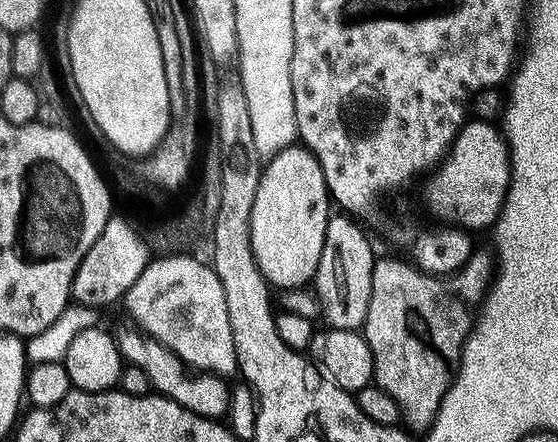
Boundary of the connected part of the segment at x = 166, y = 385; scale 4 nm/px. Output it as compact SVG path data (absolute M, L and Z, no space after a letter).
M127 325L120 331L115 331L116 347L127 365L137 366L142 368L142 372L146 372L155 393L163 394L164 397L182 404L182 408L203 418L220 420L229 413L230 386L224 383L227 381L221 375L201 372L189 366L169 346L164 346L157 338L151 338L139 326Z

